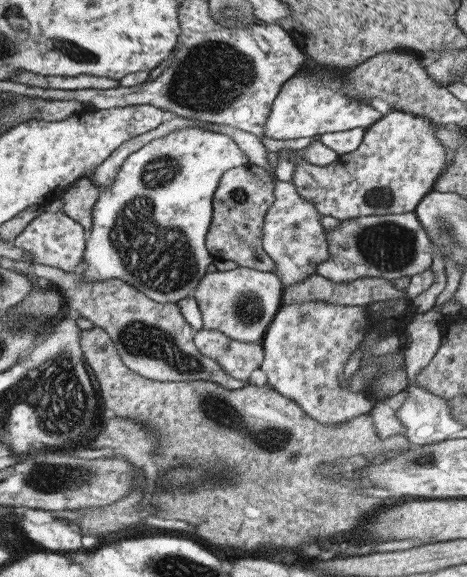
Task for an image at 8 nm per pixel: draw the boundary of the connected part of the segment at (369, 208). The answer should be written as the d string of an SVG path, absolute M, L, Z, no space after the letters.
M393 110L364 130L357 149L338 155L329 165L311 165L299 158L290 181L297 195L310 201L321 216L345 221L366 215L413 212L447 166L445 148L436 138L432 123Z

